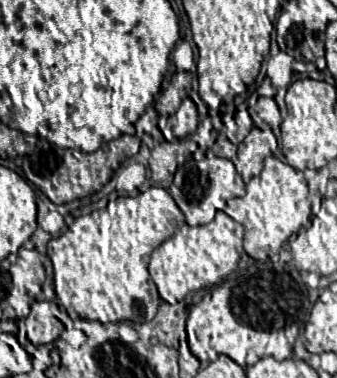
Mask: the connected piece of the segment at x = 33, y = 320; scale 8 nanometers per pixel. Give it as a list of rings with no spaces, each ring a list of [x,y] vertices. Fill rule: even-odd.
[[[35,301],[31,304],[30,313],[25,319],[27,337],[34,345],[54,342],[64,329],[64,325],[49,314],[50,303]]]

